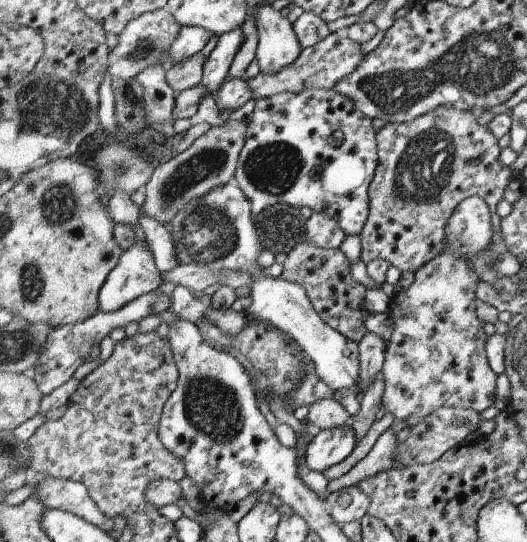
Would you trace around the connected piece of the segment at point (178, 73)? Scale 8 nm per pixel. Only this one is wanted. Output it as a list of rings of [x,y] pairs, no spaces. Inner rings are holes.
[[[200,51],[195,53],[194,57],[183,61],[181,64],[169,67],[168,81],[178,96],[181,92],[196,87],[196,85],[201,83],[202,76],[204,75],[203,65],[205,61],[206,57]]]

